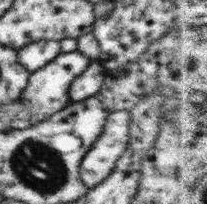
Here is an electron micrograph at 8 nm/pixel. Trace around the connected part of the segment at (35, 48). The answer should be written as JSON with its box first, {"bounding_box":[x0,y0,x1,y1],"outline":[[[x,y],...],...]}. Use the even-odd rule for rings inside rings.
{"bounding_box":[18,40,61,74],"outline":[[[38,40],[31,42],[18,51],[19,64],[32,74],[54,61],[61,53],[59,40]]]}

